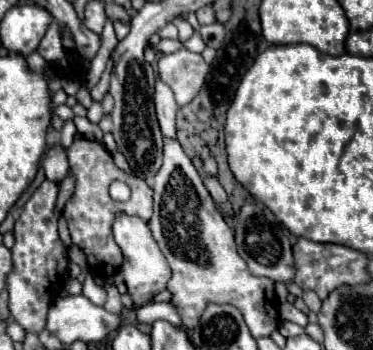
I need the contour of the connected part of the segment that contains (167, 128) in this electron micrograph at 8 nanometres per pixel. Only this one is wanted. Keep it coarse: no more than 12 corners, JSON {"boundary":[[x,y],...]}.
{"boundary":[[165,83],[155,85],[157,121],[163,137],[175,137],[177,103]]}

